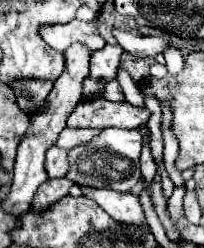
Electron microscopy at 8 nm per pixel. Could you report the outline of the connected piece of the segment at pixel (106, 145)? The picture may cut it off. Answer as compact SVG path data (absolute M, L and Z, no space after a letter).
M105 128L93 142L77 146L69 150L69 174L73 182L79 186L91 188L111 188L117 192L129 192L141 178L139 172L139 154L143 148L145 136L137 128L121 130L121 128Z

